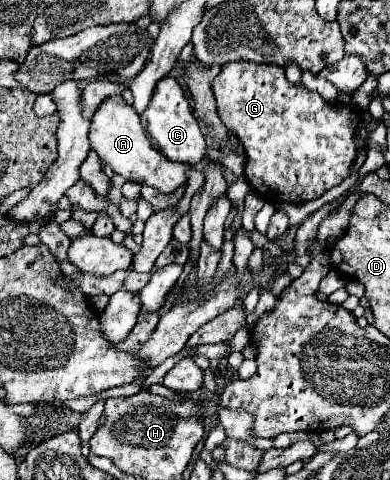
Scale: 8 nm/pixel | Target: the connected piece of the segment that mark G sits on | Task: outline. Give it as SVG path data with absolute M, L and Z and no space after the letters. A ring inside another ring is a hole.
M229 63L213 81L217 113L227 129L231 129L245 147L245 177L255 195L273 203L305 203L321 197L331 187L339 185L349 173L357 157L355 133L361 125L363 111L355 105L329 103L319 93L293 85L285 79L285 71L277 65L259 63Z

